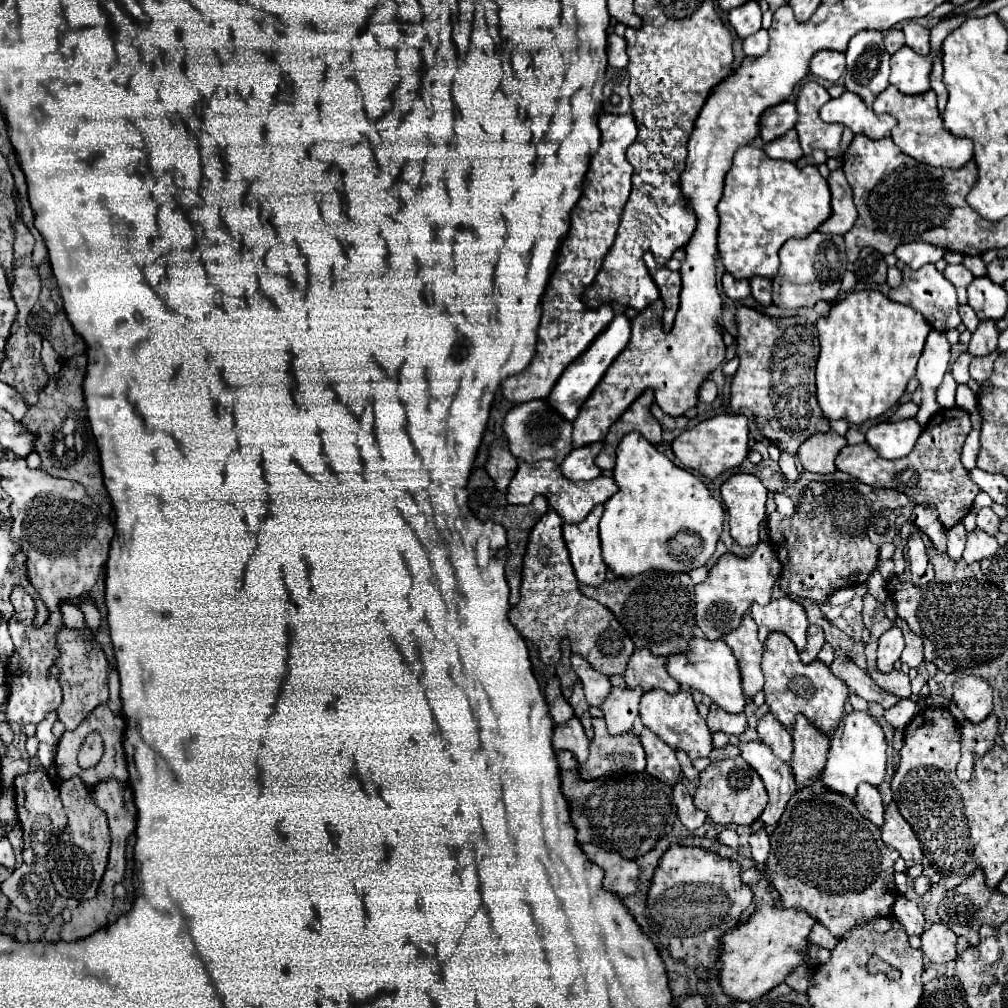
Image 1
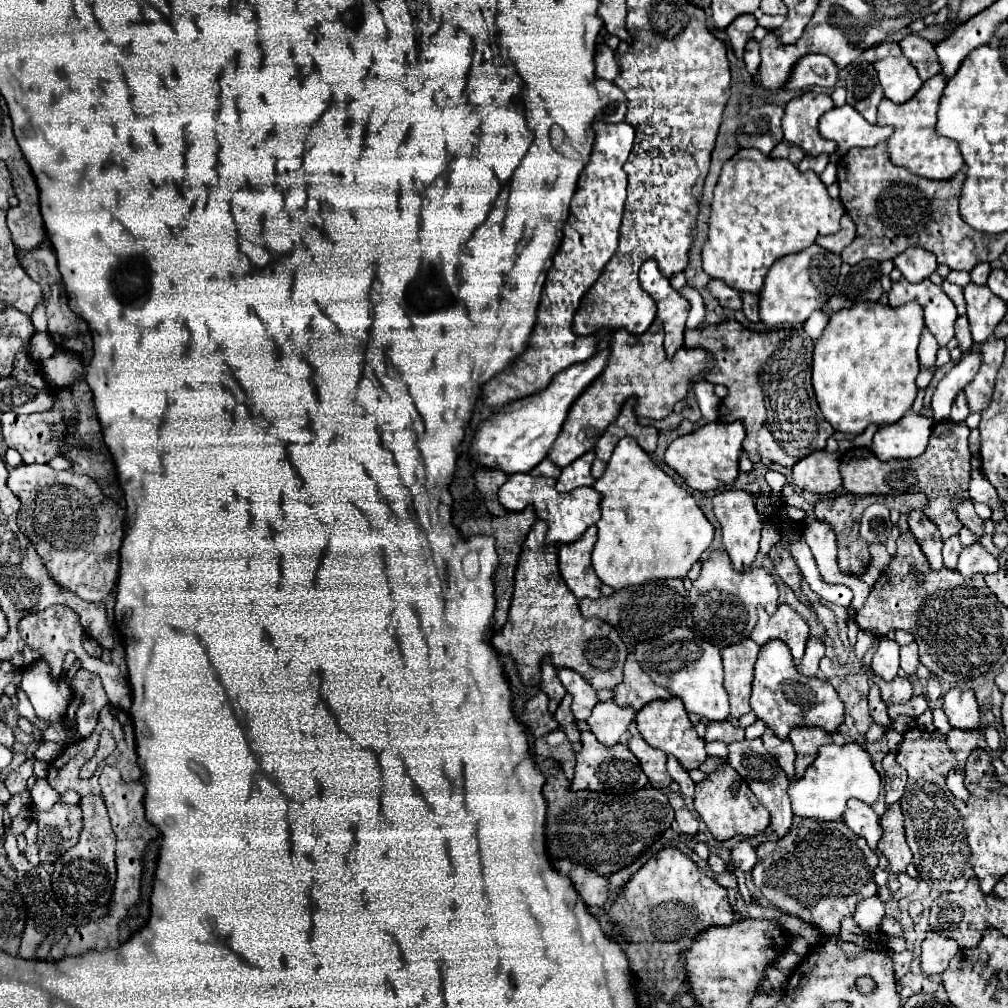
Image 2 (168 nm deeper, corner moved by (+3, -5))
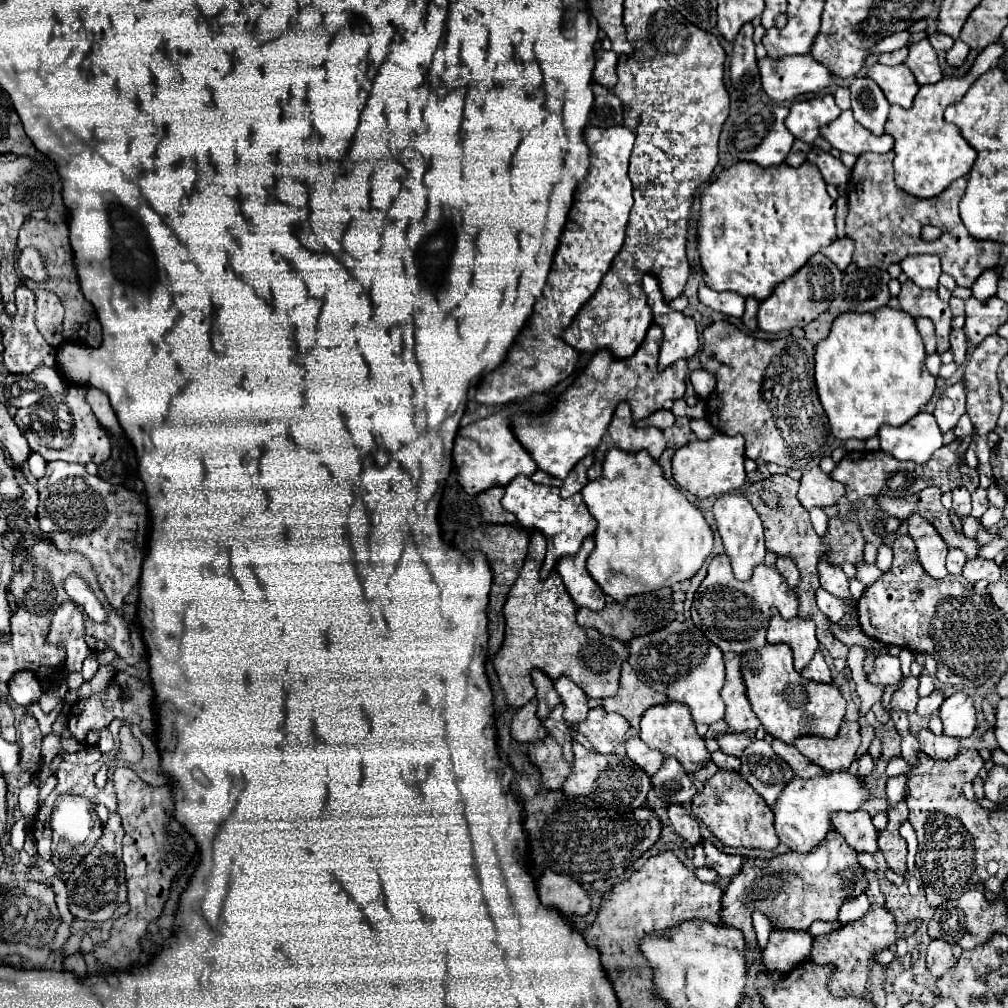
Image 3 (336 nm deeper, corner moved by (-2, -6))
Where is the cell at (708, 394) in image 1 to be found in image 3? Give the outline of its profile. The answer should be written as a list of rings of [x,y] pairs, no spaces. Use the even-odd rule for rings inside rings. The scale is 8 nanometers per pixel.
[[[705,369],[693,371],[693,373],[691,373],[691,383],[693,383],[695,393],[697,393],[701,399],[707,399],[707,397],[715,391],[715,377],[713,377],[713,373],[709,373],[709,371],[705,371]]]

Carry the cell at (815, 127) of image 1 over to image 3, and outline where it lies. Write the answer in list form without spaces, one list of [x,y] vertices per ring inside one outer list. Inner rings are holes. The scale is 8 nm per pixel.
[[[833,95],[815,97],[811,101],[791,103],[791,113],[785,119],[785,125],[795,135],[795,139],[821,147],[823,151],[831,151],[831,145],[825,139],[821,139],[819,129],[825,123],[831,123],[833,119],[837,119],[839,113],[841,109],[835,105]]]

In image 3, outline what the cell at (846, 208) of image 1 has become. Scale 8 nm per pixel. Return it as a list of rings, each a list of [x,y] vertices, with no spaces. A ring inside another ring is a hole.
[[[841,237],[841,239],[837,239],[835,243],[831,243],[831,245],[827,245],[827,247],[821,247],[821,253],[823,253],[827,259],[831,259],[841,271],[845,271],[845,267],[851,263],[853,249],[855,249],[853,239]]]

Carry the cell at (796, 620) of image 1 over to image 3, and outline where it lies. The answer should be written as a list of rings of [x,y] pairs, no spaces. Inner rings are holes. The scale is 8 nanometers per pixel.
[[[773,613],[769,627],[767,627],[767,643],[785,643],[791,647],[793,657],[795,657],[795,669],[801,671],[815,655],[819,641],[815,639],[815,627],[813,621],[793,617],[793,619],[783,619]]]

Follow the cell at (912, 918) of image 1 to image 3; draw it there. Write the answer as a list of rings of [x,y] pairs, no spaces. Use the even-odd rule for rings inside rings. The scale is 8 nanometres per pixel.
[[[873,905],[871,911],[863,919],[859,919],[855,923],[847,923],[835,933],[815,937],[811,961],[819,963],[819,965],[827,965],[827,963],[835,965],[835,973],[829,983],[829,991],[835,997],[863,995],[867,991],[865,983],[867,983],[867,971],[869,971],[869,963],[871,963],[873,953],[877,949],[885,949],[885,947],[893,945],[895,941],[897,941],[897,929],[895,929],[893,915],[887,909]]]

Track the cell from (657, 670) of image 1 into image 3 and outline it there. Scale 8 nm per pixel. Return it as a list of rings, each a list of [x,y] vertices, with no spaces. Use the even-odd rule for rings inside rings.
[[[629,663],[621,665],[621,685],[615,697],[609,697],[603,701],[605,711],[613,711],[623,715],[631,727],[639,729],[639,721],[641,715],[659,703],[667,703],[669,699],[665,699],[663,693],[657,693],[655,689],[651,689],[649,685],[645,685],[633,671],[633,667]]]

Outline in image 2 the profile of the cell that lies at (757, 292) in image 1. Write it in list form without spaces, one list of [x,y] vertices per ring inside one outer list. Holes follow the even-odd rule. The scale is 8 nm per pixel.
[[[742,294],[742,312],[750,322],[758,322],[758,294]]]

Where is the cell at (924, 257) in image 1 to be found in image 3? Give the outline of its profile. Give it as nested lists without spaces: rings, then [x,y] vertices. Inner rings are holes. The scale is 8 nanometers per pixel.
[[[917,255],[917,257],[905,257],[901,261],[903,273],[921,289],[937,289],[939,275],[941,275],[941,263],[937,255]]]

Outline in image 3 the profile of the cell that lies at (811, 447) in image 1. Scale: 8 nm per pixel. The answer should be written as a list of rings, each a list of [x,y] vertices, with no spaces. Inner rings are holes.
[[[809,467],[803,471],[801,487],[799,487],[799,503],[809,511],[813,507],[827,507],[835,505],[837,499],[845,495],[845,487],[837,481],[833,481],[827,473],[821,471],[821,467]]]

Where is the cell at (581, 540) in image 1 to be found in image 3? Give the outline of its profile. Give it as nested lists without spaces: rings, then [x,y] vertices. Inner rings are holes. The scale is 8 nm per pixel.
[[[587,537],[585,543],[581,545],[581,551],[577,551],[577,555],[567,555],[561,557],[555,565],[555,569],[559,571],[569,595],[573,597],[573,601],[577,603],[577,607],[587,607],[591,611],[601,611],[605,605],[605,593],[603,589],[595,583],[595,579],[589,575],[585,563],[589,553],[595,547],[595,539]]]

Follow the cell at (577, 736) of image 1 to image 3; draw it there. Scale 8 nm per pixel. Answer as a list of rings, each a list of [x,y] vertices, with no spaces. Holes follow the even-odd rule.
[[[545,737],[529,747],[529,759],[541,769],[545,787],[557,791],[571,775],[571,765],[563,757],[563,749],[555,737]]]

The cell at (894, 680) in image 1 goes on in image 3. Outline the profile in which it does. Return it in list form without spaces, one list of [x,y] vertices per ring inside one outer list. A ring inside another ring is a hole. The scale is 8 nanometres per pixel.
[[[905,677],[901,687],[893,693],[889,709],[899,709],[899,711],[905,711],[905,713],[915,713],[915,707],[917,707],[917,701],[919,701],[917,685],[919,685],[917,677]]]

